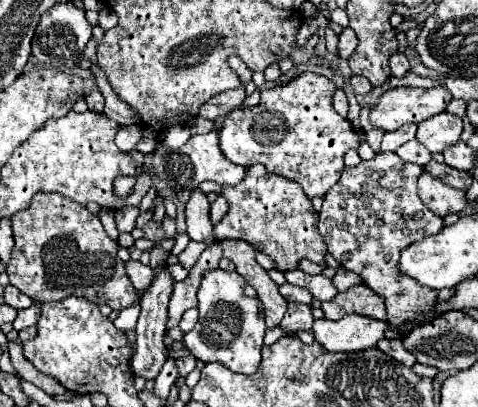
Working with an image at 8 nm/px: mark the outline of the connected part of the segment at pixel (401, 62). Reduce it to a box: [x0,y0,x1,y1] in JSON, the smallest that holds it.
[391,53,409,77]

